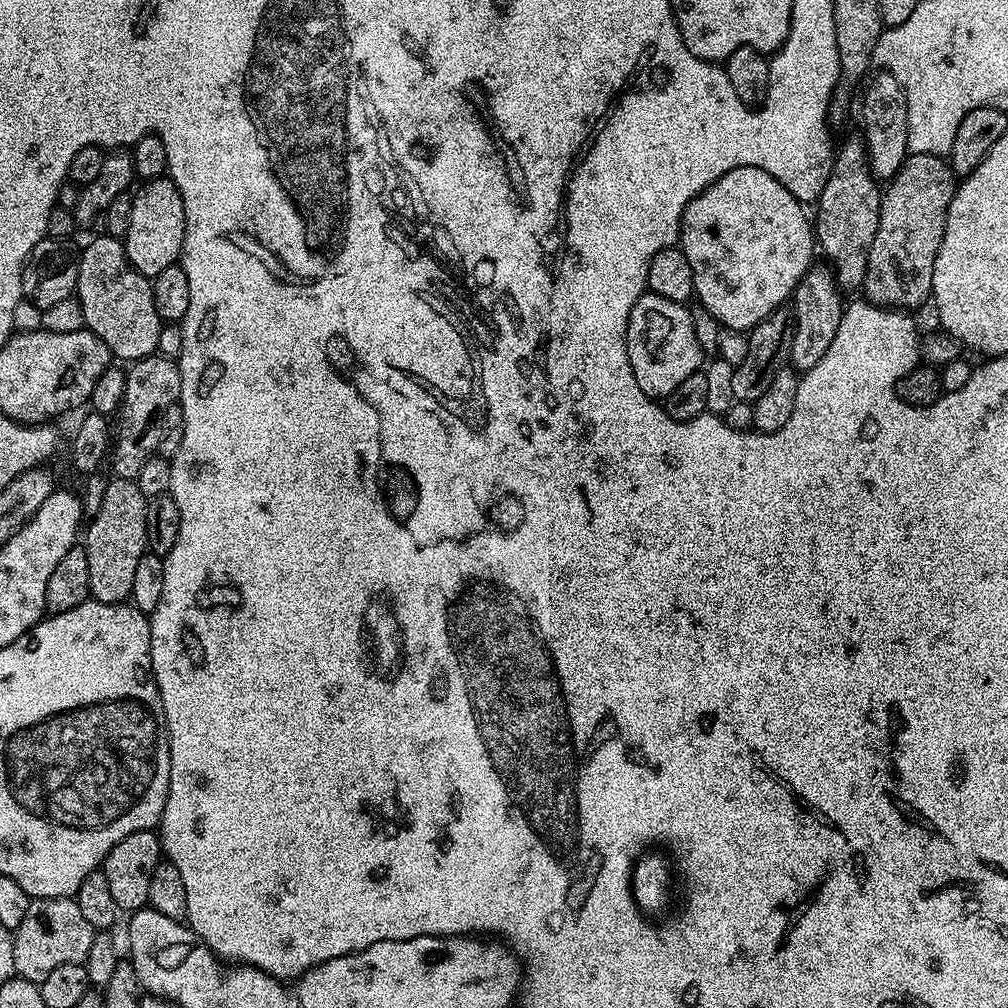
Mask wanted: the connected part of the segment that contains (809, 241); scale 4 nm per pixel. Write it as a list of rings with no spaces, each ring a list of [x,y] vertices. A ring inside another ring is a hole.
[[[742,166],[730,170],[730,174],[724,174],[722,178],[718,178],[718,182],[714,182],[706,190],[702,190],[702,194],[698,194],[688,203],[682,214],[678,247],[681,252],[686,254],[686,262],[690,262],[690,271],[694,274],[695,299],[702,306],[706,306],[706,310],[710,310],[710,314],[714,314],[714,318],[719,322],[721,329],[747,333],[755,324],[766,319],[774,309],[785,307],[789,303],[792,293],[796,291],[798,282],[814,264],[814,260],[812,260],[814,224],[809,213],[807,216],[804,212],[807,212],[805,205],[796,200],[794,194],[790,194],[790,190],[786,190],[786,186],[782,186],[782,182],[778,182],[778,178],[774,178],[770,174],[766,174],[766,170],[754,166]]]

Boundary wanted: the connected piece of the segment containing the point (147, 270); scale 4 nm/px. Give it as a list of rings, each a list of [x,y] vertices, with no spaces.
[[[167,175],[156,180],[145,180],[135,189],[130,206],[130,230],[122,237],[128,262],[135,272],[155,278],[166,266],[180,259],[182,242],[186,234],[186,210],[182,206],[182,194]]]

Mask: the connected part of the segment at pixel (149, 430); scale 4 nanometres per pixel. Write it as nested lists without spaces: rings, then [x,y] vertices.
[[[153,354],[135,361],[126,371],[126,394],[120,403],[118,419],[120,428],[115,429],[114,443],[110,449],[110,468],[113,477],[134,480],[142,474],[142,466],[157,455],[160,447],[160,416],[166,406],[177,403],[182,390],[180,365],[168,356]]]

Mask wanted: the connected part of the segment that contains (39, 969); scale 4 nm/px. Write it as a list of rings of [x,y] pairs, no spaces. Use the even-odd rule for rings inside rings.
[[[33,899],[26,910],[26,918],[22,918],[22,926],[14,930],[12,937],[15,975],[39,982],[58,966],[83,964],[90,954],[93,935],[94,929],[86,922],[82,910],[78,910],[75,899]]]

